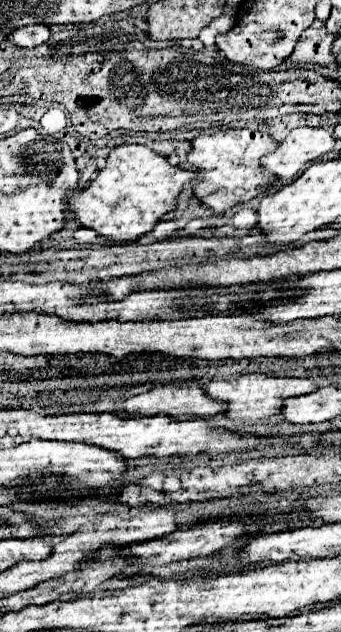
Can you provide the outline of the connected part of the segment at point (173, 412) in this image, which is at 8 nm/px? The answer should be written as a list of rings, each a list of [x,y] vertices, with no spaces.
[[[201,385],[155,387],[123,403],[123,409],[133,415],[171,415],[175,419],[213,417],[225,407],[227,403],[211,399]]]

